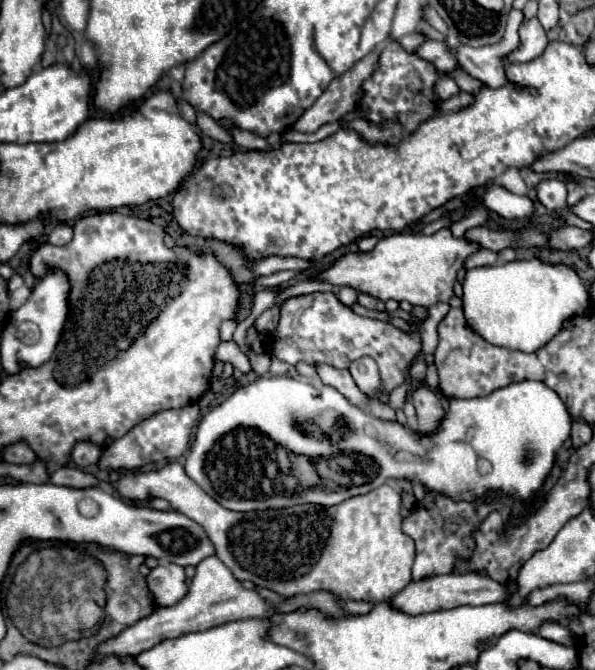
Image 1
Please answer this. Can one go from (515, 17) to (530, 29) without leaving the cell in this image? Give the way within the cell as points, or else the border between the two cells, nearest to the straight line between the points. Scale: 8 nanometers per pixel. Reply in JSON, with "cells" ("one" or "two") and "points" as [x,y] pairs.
{"cells":"two","points":[[503,60],[506,57],[507,53],[513,52],[513,49],[517,48],[517,33],[520,24],[522,24],[522,22],[525,19]]}

